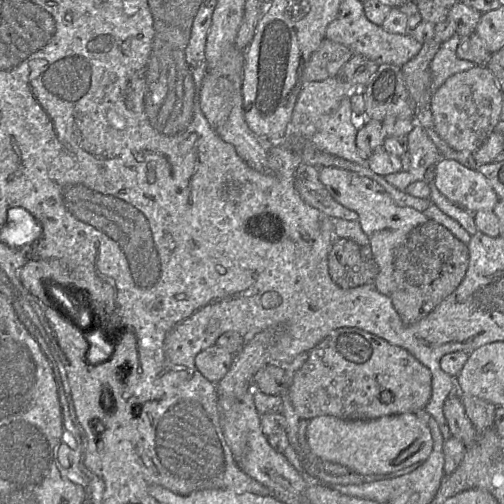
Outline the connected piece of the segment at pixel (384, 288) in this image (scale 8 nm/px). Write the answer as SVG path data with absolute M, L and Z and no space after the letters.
M324 166L319 168L319 180L342 206L354 211L363 232L369 239L373 260L377 265L376 289L389 296L394 289L394 257L408 234L429 219L423 212L394 203L389 194L374 180L349 170Z

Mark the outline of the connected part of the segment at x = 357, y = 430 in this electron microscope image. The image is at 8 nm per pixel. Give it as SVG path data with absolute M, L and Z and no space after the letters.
M415 412L373 420L343 420L321 415L310 420L306 431L308 445L315 455L362 475L385 475L424 462L433 448L430 429Z

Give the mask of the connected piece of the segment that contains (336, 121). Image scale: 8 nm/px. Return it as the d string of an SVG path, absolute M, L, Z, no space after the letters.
M349 96L342 99L340 105L322 121L312 137L312 142L319 149L347 161L367 165L356 146L358 119L351 109Z

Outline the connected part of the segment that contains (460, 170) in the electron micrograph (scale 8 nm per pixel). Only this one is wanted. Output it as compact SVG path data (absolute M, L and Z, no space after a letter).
M443 157L434 167L434 185L449 201L472 214L480 210L494 210L499 198L478 170Z

